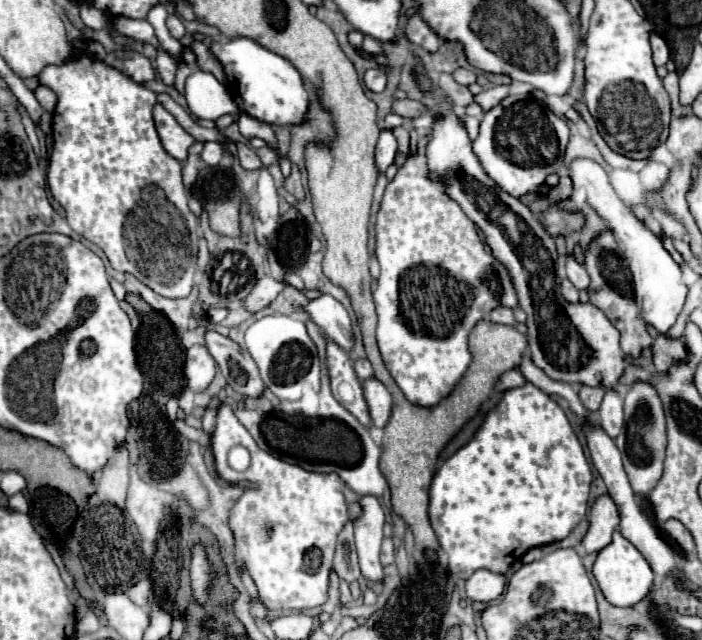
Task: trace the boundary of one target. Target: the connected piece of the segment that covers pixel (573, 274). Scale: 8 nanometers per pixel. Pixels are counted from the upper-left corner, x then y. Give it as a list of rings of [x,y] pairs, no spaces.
[[[572,254],[566,256],[566,274],[568,274],[568,280],[570,280],[578,290],[588,288],[588,282],[590,282],[588,272],[586,272],[584,266],[580,266],[580,264],[576,262],[576,258],[574,258]]]

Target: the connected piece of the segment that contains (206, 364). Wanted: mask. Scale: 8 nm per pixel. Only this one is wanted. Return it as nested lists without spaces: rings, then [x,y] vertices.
[[[192,346],[186,352],[186,366],[184,366],[186,382],[194,392],[202,392],[216,374],[216,362],[208,354],[206,346]]]

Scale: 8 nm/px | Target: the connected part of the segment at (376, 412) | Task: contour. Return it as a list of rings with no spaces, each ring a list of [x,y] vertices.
[[[376,378],[362,382],[362,388],[364,388],[366,404],[370,408],[370,416],[374,420],[374,426],[376,428],[384,428],[386,422],[390,420],[390,410],[392,410],[392,396],[390,396],[390,392]]]

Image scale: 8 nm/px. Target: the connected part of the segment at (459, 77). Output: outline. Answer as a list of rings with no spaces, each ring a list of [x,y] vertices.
[[[458,68],[458,70],[454,70],[454,72],[452,72],[452,78],[454,78],[458,84],[464,84],[464,86],[476,82],[476,74],[474,74],[472,70],[468,70],[468,68]]]

